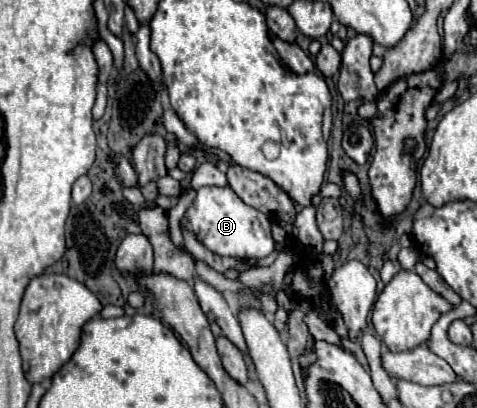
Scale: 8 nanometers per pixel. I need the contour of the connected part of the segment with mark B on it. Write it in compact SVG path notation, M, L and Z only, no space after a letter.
M201 187L187 209L181 227L193 231L217 255L263 259L275 249L271 223L273 219L269 215L245 205L231 187Z

